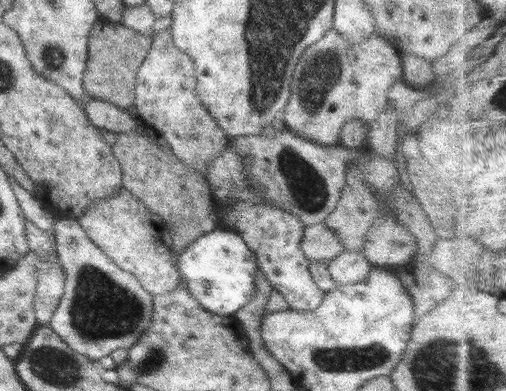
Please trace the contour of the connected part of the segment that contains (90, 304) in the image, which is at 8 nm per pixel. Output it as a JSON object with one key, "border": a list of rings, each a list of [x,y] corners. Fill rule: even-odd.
{"border":[[[66,217],[56,219],[52,233],[55,235],[57,263],[65,273],[65,286],[47,326],[51,327],[68,347],[97,364],[99,359],[111,355],[116,349],[127,349],[136,345],[152,325],[153,294],[138,283],[134,274],[130,275],[129,271],[122,271],[116,263],[112,263],[112,259],[108,259],[108,255],[85,234],[77,220]]]}

